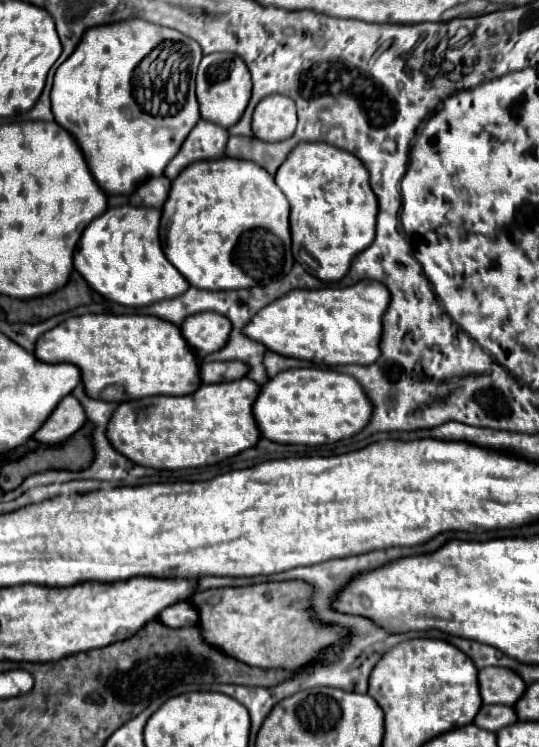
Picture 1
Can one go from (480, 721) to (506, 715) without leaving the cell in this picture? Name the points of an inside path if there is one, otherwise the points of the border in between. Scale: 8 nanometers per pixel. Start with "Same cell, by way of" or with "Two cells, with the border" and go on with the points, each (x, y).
Same cell, by way of (493, 722)

